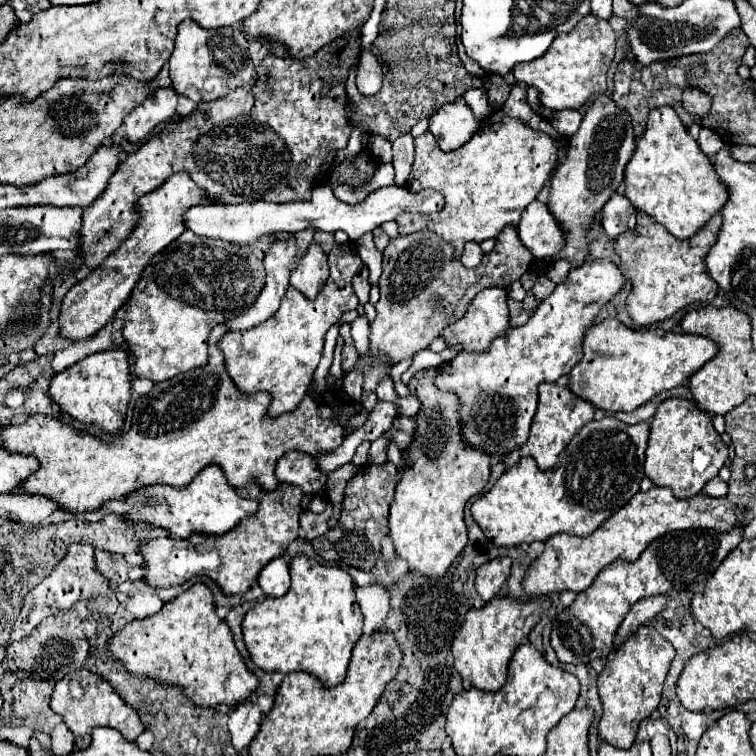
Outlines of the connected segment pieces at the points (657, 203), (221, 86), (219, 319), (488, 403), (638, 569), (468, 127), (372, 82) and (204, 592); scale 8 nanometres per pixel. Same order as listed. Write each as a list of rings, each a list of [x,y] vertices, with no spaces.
[[[658,107],[650,113],[646,131],[626,165],[626,197],[638,211],[662,223],[676,239],[690,239],[714,213],[722,211],[728,199],[728,191],[712,165],[712,159],[702,153],[698,141],[682,125],[676,111]]]
[[[192,19],[180,23],[176,45],[168,65],[176,93],[186,95],[196,103],[226,97],[230,91],[250,85],[256,77],[252,59],[248,55],[248,39],[240,31],[240,27],[202,29]]]
[[[184,231],[170,247],[154,255],[150,265],[142,271],[138,285],[128,299],[128,313],[124,319],[124,339],[130,351],[136,355],[134,373],[152,381],[166,381],[178,373],[202,367],[208,363],[208,335],[214,325],[226,323],[238,317],[246,307],[254,305],[266,281],[264,251],[254,245],[238,247],[220,239],[198,237],[192,231]]]
[[[586,261],[574,267],[564,283],[556,285],[552,295],[536,307],[526,325],[512,327],[506,337],[494,339],[484,353],[464,351],[444,365],[436,377],[436,385],[460,397],[466,443],[488,451],[490,437],[490,455],[504,455],[528,441],[538,403],[538,385],[558,381],[582,359],[586,329],[594,325],[598,311],[622,291],[624,283],[622,271],[612,261]]]
[[[734,527],[730,533],[716,531],[678,531],[664,537],[658,537],[648,545],[648,549],[636,561],[616,561],[602,569],[602,573],[594,579],[594,583],[578,593],[576,601],[564,609],[554,621],[550,643],[556,651],[560,663],[590,663],[594,659],[602,659],[610,653],[614,645],[614,635],[618,625],[622,623],[628,609],[650,595],[664,595],[670,589],[684,591],[708,581],[708,573],[712,575],[724,557],[742,541],[742,527]]]
[[[460,97],[454,103],[448,103],[446,107],[440,107],[430,117],[428,131],[436,137],[438,147],[442,151],[454,151],[462,147],[480,127],[480,121],[472,115],[464,99]]]
[[[364,51],[360,55],[360,65],[356,69],[356,87],[362,95],[376,95],[382,87],[382,67],[378,63],[378,59],[370,53],[370,51]]]
[[[194,583],[188,591],[168,601],[156,615],[124,625],[112,637],[110,651],[116,659],[120,659],[126,665],[126,669],[132,675],[146,675],[146,677],[160,679],[168,685],[182,685],[186,695],[196,705],[204,705],[204,707],[216,707],[220,703],[234,707],[236,703],[248,699],[258,687],[258,677],[252,671],[248,671],[240,651],[232,641],[230,627],[226,625],[224,619],[216,615],[214,595],[204,583]]]

